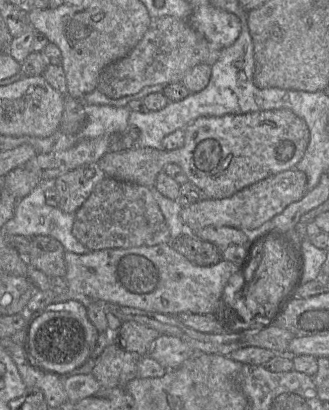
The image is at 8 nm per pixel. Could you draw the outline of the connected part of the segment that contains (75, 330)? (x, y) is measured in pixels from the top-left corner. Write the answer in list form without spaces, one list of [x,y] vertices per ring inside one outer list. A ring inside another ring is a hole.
[[[83,298],[57,300],[36,313],[26,314],[25,326],[33,358],[44,368],[56,371],[81,366],[94,350],[99,335],[87,316],[87,301]]]

